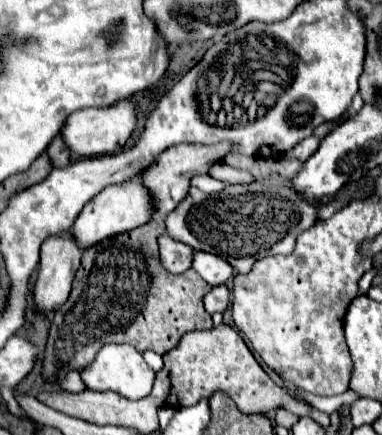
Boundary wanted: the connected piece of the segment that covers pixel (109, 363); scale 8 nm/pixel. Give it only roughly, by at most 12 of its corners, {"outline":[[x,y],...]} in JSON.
{"outline":[[104,345],[80,377],[90,391],[150,394],[154,371],[132,345]]}

